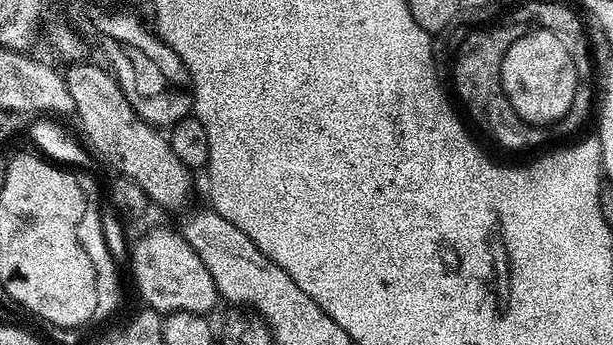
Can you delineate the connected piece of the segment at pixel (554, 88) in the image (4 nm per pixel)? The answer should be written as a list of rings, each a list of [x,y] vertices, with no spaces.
[[[529,29],[518,34],[515,45],[507,49],[503,57],[501,84],[507,101],[519,113],[519,117],[528,123],[555,125],[571,109],[575,101],[577,74],[573,64],[573,53],[566,42],[554,31]]]

